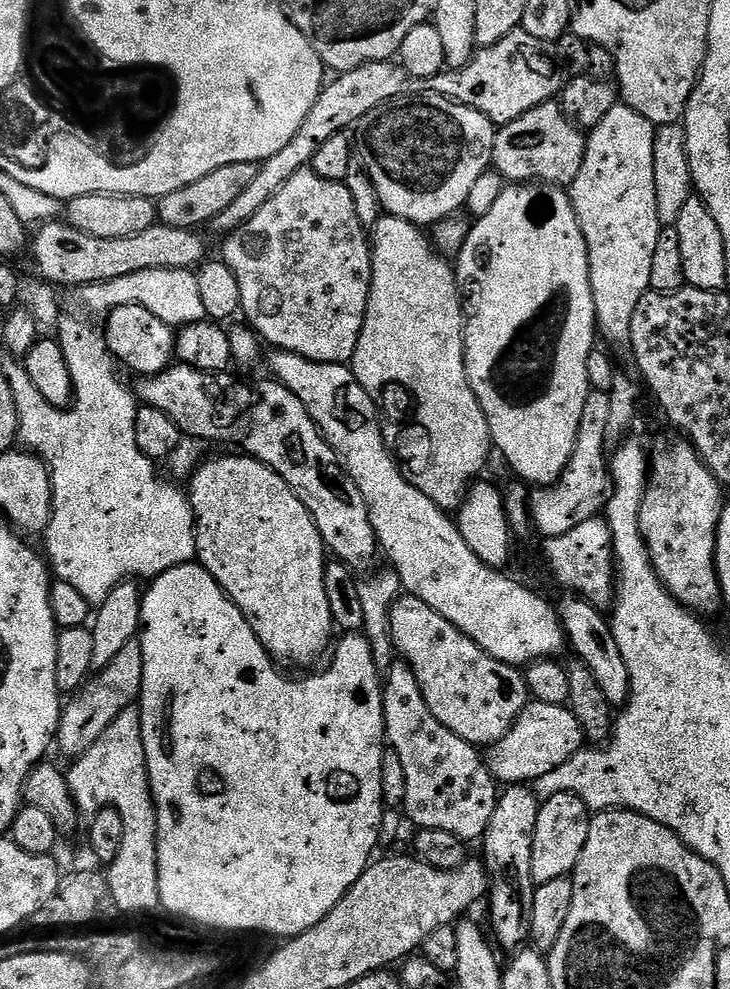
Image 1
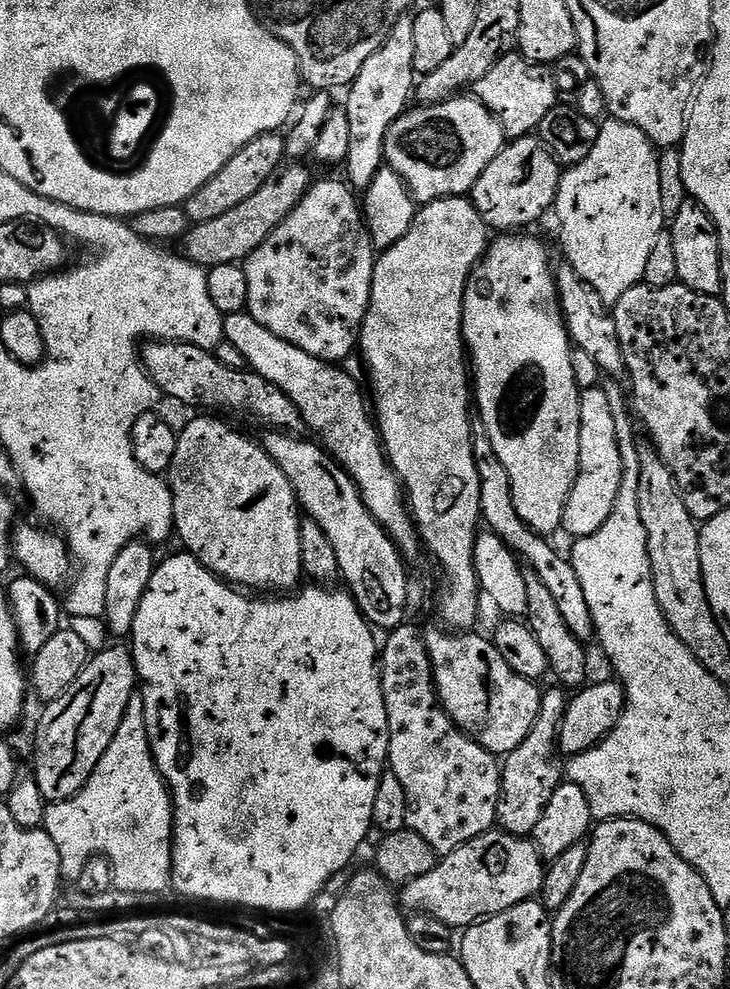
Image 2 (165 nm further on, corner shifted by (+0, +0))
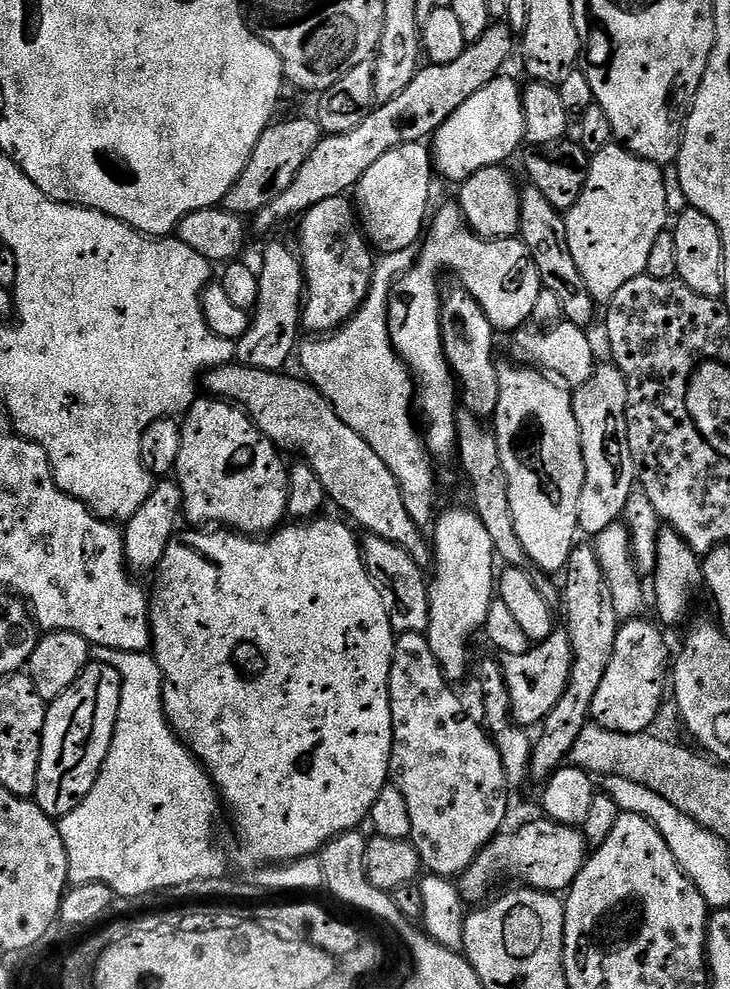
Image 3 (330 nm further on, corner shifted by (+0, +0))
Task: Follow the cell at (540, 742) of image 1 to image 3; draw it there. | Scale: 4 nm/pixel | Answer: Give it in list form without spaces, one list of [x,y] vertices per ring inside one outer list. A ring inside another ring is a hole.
[[[628,618],[621,623],[610,666],[606,666],[598,694],[594,694],[591,723],[611,732],[648,732],[664,704],[664,687],[667,689],[670,684],[668,644],[655,623],[652,625],[650,621],[640,619]]]

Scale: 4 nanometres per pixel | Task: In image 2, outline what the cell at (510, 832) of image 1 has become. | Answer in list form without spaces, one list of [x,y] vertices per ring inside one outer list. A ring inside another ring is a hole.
[[[555,687],[549,692],[547,689],[541,695],[540,713],[530,734],[526,734],[526,742],[522,742],[518,750],[508,753],[502,760],[496,823],[511,836],[531,837],[533,830],[538,826],[538,818],[542,818],[542,810],[546,810],[546,802],[554,798],[554,790],[558,790],[566,776],[566,768],[558,751],[558,741],[570,696],[563,687]]]

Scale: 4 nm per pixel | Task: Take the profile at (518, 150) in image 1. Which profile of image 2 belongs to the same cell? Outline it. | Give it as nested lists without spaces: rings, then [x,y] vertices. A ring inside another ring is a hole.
[[[535,135],[518,136],[505,143],[494,162],[482,170],[478,182],[472,187],[470,199],[489,229],[500,234],[524,230],[527,224],[553,211],[561,175],[560,161],[552,155],[543,140]]]

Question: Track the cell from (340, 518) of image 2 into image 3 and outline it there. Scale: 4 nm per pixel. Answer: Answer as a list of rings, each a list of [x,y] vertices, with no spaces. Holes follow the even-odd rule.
[[[365,535],[362,540],[364,565],[370,574],[376,588],[382,594],[384,605],[394,614],[390,615],[392,631],[423,632],[428,631],[428,589],[425,569],[420,568],[404,548],[399,548],[394,542],[386,542],[381,536]]]

